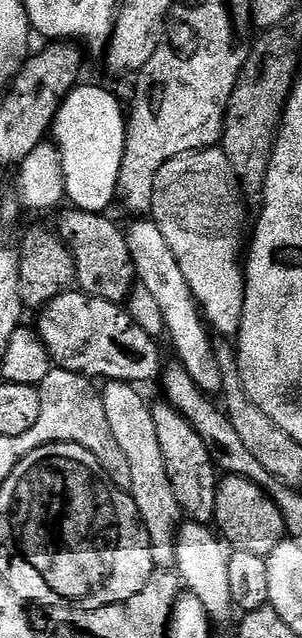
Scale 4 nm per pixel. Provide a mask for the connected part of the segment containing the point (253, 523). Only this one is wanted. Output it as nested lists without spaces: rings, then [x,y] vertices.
[[[221,475],[214,498],[214,528],[235,551],[258,554],[267,558],[286,538],[282,510],[262,486],[250,482],[250,478]]]

